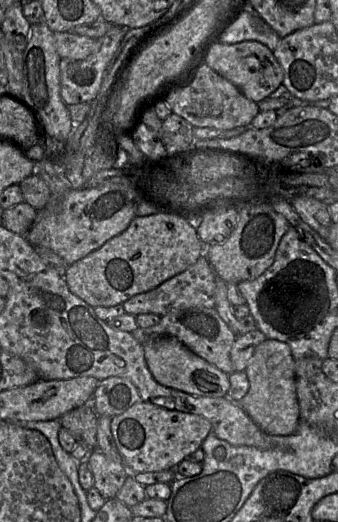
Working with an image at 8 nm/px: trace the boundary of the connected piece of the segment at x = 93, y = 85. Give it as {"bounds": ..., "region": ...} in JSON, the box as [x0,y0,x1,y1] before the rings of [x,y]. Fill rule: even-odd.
{"bounds":[60,25,130,106],"region":[[[112,25],[109,31],[103,37],[98,39],[98,51],[84,60],[60,58],[61,98],[67,106],[92,102],[97,97],[105,71],[118,50],[127,30],[130,29]]]}

